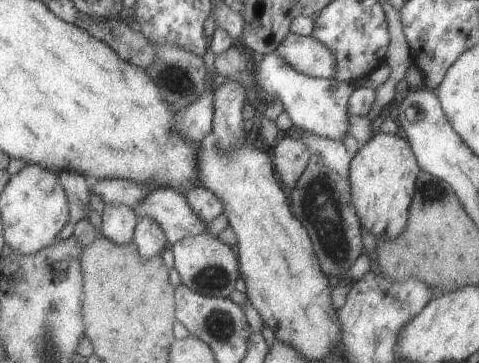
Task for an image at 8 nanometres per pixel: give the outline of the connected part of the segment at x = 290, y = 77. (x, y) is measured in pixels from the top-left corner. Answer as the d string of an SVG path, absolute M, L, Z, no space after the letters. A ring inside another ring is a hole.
M276 51L262 56L254 70L254 84L282 104L291 124L300 130L313 132L332 140L341 141L348 135L348 98L355 89L353 83L334 79L311 77L290 68Z

